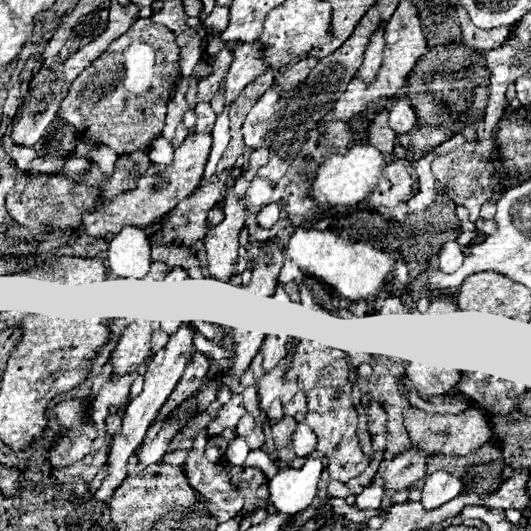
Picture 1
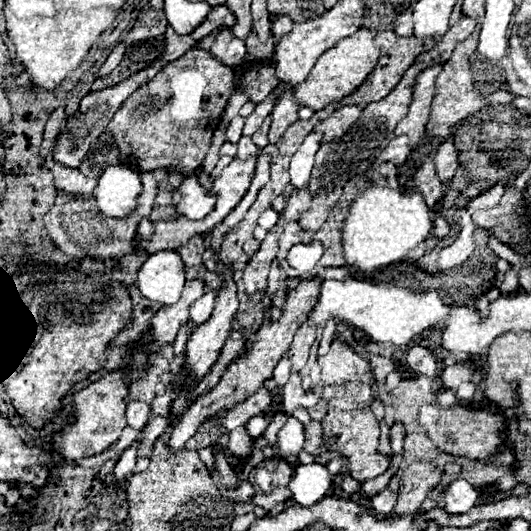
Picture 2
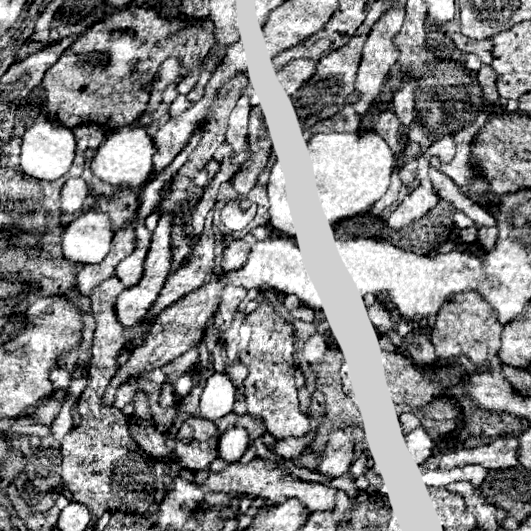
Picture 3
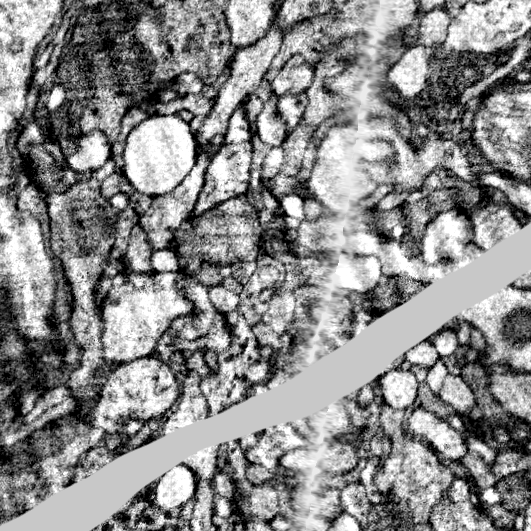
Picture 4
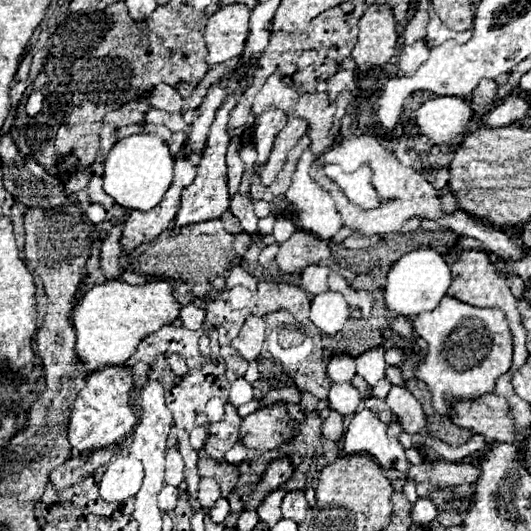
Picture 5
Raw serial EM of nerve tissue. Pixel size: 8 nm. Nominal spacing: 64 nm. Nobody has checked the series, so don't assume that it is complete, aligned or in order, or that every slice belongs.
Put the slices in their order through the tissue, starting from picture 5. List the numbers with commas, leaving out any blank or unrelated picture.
5, 4, 3, 2, 1

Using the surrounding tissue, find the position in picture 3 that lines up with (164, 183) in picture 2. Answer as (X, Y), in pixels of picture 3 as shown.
(96, 143)

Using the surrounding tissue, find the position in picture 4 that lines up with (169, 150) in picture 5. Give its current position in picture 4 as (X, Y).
(191, 133)

